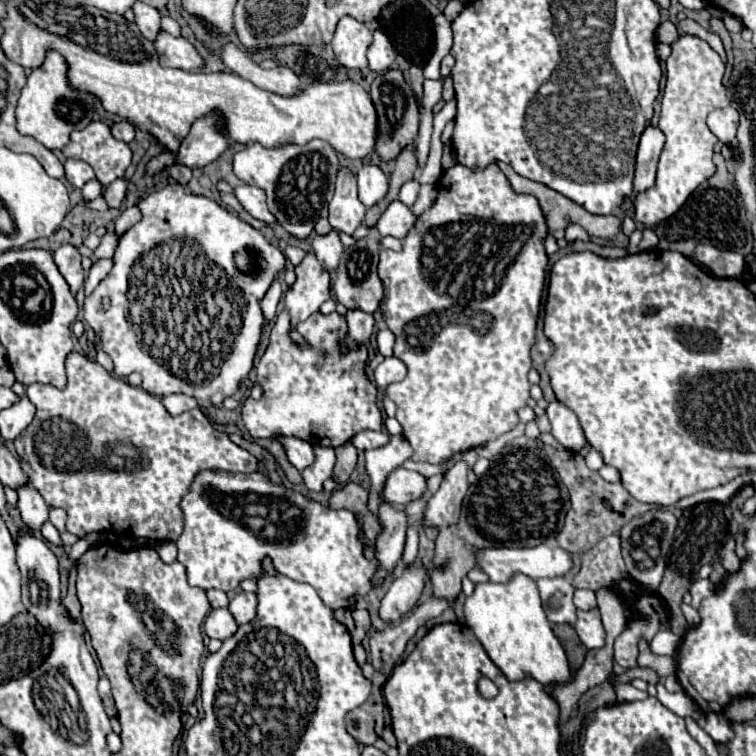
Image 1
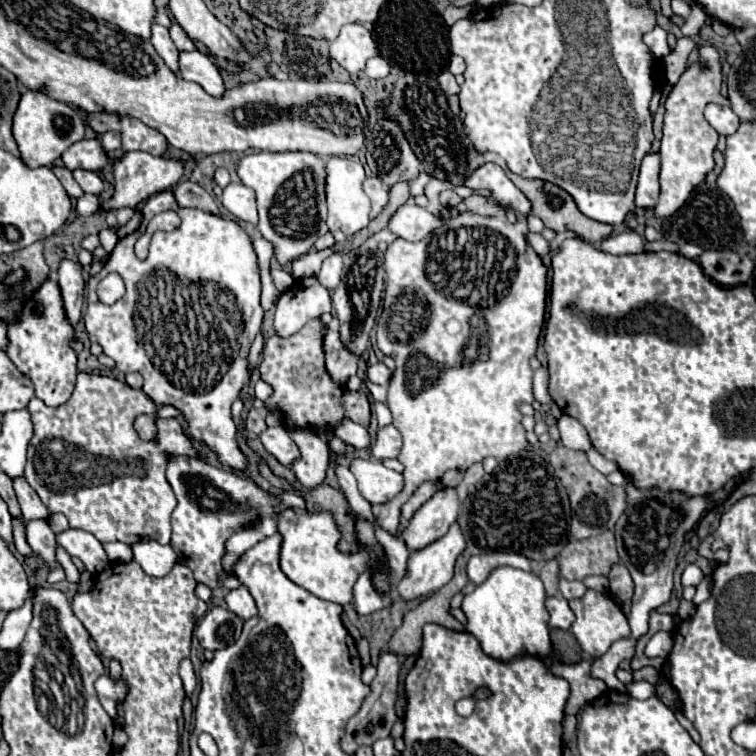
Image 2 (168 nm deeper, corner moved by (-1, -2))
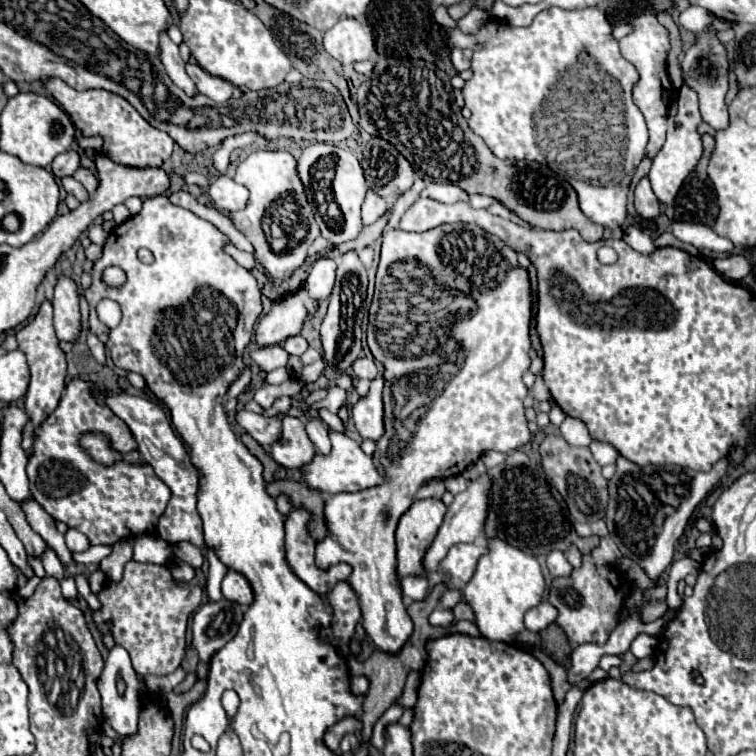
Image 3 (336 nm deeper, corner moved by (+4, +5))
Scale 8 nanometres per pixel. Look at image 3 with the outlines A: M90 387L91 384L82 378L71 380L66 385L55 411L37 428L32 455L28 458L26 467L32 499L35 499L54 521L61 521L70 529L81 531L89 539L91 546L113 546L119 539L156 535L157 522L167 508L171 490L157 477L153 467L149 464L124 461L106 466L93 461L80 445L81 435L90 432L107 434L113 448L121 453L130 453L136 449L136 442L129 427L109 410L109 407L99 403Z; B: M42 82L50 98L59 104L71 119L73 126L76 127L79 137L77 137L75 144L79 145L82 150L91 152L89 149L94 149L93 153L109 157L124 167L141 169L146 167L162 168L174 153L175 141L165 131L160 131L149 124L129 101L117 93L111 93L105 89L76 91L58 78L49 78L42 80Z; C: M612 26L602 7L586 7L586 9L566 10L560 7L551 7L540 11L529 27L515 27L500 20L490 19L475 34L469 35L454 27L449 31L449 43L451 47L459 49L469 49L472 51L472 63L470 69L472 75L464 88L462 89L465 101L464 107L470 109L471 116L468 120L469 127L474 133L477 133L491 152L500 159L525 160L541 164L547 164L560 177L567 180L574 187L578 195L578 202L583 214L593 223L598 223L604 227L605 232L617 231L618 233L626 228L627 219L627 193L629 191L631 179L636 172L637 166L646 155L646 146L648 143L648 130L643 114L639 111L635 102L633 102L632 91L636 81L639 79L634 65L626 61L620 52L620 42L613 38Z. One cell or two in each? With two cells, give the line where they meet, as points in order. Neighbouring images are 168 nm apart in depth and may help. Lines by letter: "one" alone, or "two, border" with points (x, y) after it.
A: one
B: two, border (79, 135), (85, 137), (98, 135), (102, 139), (102, 143), (97, 152)
C: one

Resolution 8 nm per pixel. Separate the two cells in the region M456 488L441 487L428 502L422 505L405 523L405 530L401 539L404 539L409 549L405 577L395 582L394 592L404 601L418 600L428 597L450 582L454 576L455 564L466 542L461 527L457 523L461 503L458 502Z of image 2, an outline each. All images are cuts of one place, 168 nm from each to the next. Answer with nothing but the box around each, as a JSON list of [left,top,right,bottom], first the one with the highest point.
[[401,487,461,551],[393,523,466,601]]

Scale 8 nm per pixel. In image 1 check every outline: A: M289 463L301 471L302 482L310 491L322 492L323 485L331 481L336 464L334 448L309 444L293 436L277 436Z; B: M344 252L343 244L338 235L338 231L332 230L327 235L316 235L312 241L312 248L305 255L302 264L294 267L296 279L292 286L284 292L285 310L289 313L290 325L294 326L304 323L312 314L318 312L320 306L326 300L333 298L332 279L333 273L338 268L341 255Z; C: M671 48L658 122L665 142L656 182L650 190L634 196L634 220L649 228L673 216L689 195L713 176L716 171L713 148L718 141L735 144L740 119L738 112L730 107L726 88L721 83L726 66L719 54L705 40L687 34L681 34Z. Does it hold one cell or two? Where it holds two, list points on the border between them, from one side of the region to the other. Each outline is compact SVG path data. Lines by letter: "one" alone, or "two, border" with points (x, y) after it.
A: two, border (312, 445), (313, 461), (301, 471)
B: two, border (310, 250), (314, 253), (318, 263), (327, 272), (332, 274)
C: two, border (729, 107), (715, 108), (705, 119), (706, 126), (718, 140)

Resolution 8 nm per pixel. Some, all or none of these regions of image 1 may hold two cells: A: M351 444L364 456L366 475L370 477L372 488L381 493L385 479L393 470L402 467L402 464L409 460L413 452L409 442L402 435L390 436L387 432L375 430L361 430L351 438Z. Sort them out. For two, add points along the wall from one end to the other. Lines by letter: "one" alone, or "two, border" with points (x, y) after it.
A: two, border (390, 436), (383, 445), (372, 447), (363, 454)

